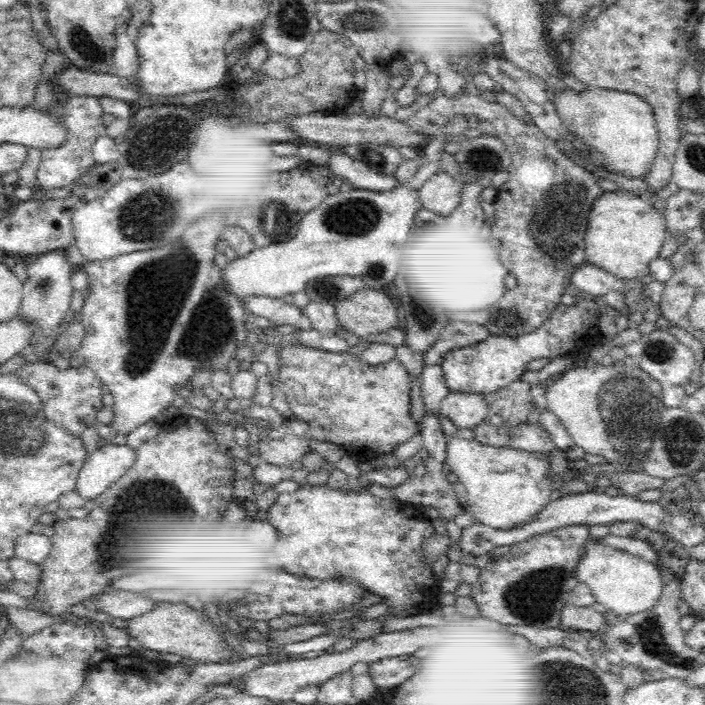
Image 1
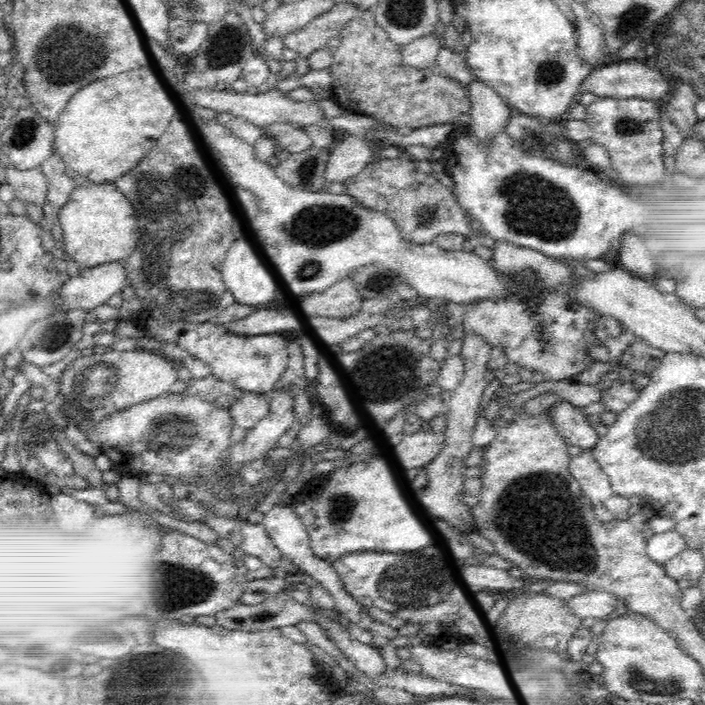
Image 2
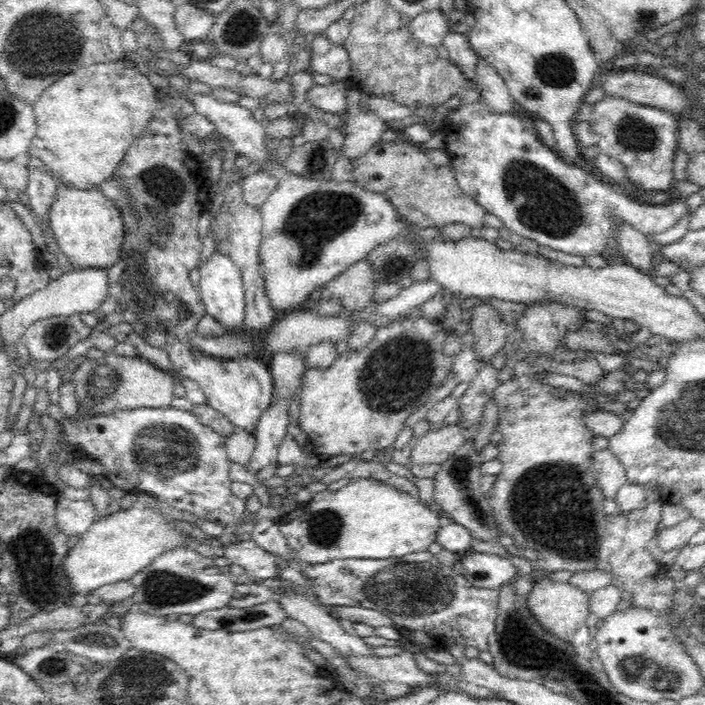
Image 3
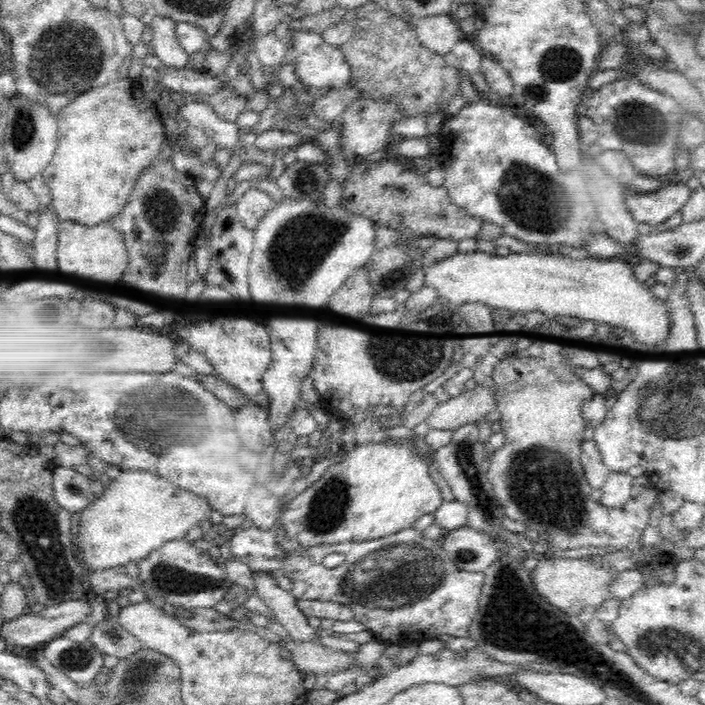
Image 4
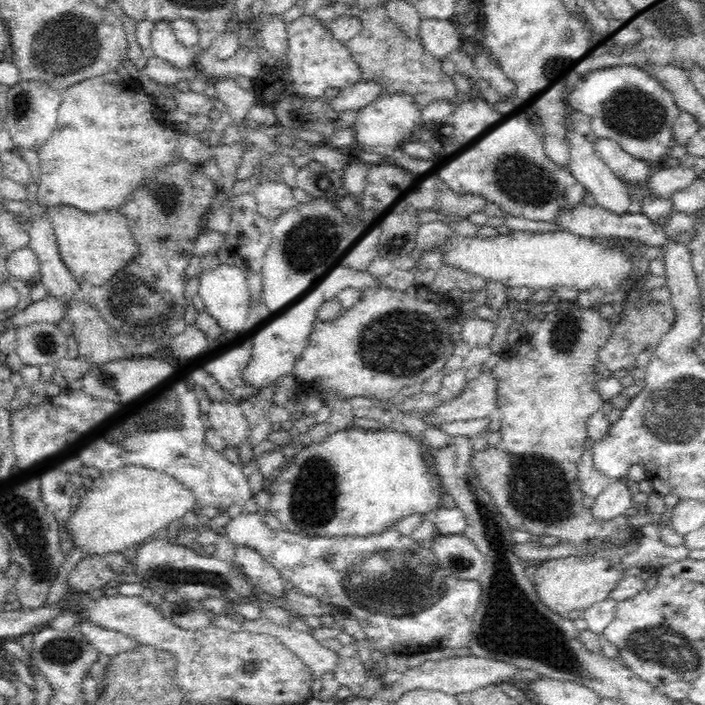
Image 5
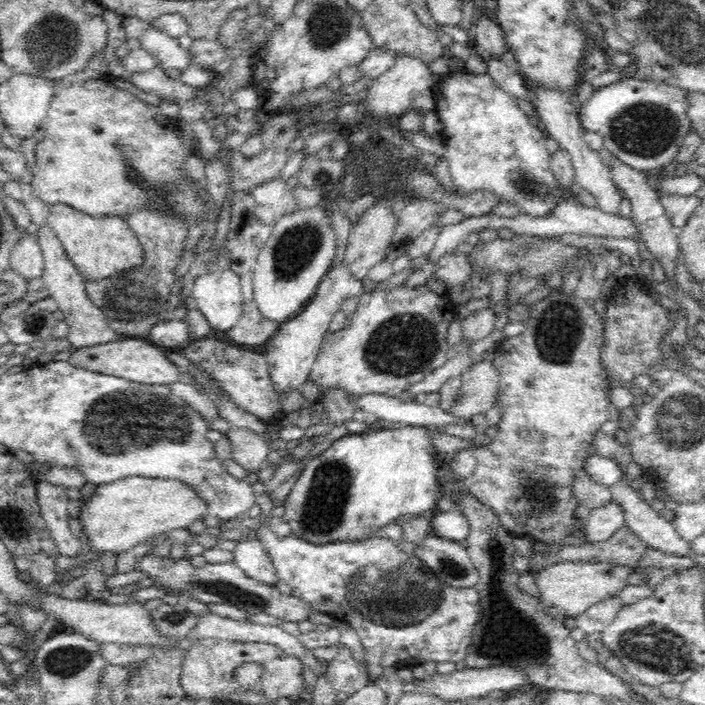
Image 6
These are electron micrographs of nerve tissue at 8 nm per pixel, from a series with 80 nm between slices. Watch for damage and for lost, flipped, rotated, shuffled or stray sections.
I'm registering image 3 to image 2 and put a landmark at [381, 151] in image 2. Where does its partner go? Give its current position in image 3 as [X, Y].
[391, 135]

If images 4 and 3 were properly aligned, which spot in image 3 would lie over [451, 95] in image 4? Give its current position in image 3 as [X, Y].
[444, 82]

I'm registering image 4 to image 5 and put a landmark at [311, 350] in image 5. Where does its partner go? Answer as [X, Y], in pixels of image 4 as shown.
[325, 351]

